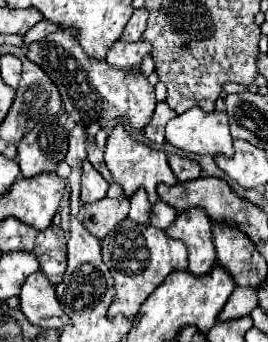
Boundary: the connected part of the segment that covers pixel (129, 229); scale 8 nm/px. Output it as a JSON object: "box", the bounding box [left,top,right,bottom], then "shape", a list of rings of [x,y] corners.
{"box":[103,220,187,320],"shape":[[[129,220],[117,224],[113,232],[109,232],[103,240],[103,260],[109,266],[113,280],[115,280],[115,298],[109,306],[107,316],[115,318],[117,314],[127,316],[129,320],[135,318],[141,304],[147,300],[147,296],[175,270],[185,270],[187,264],[187,248],[181,240],[169,238],[163,230],[157,230],[153,226],[141,226],[133,224]]]}

